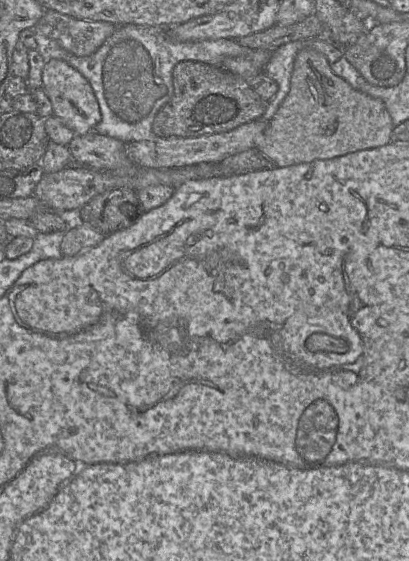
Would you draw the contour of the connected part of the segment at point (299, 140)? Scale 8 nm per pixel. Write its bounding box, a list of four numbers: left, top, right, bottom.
[255,48,393,167]

